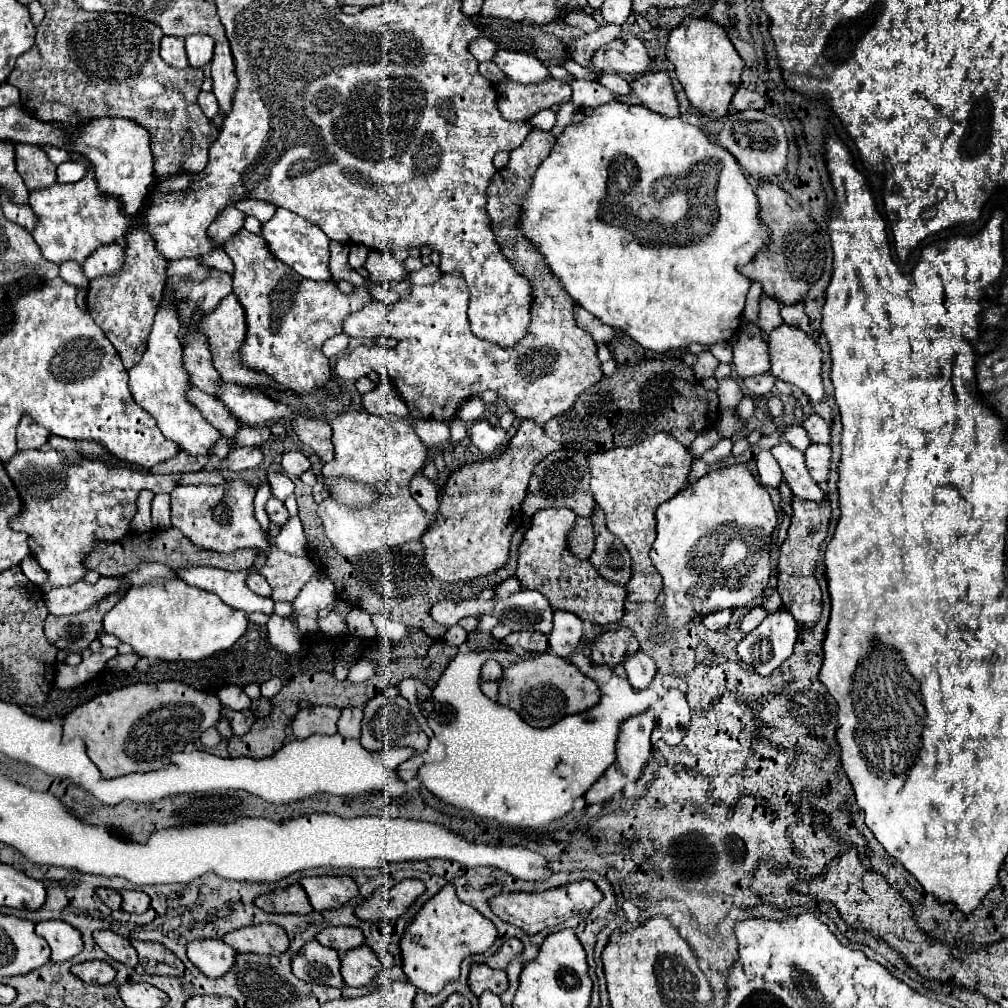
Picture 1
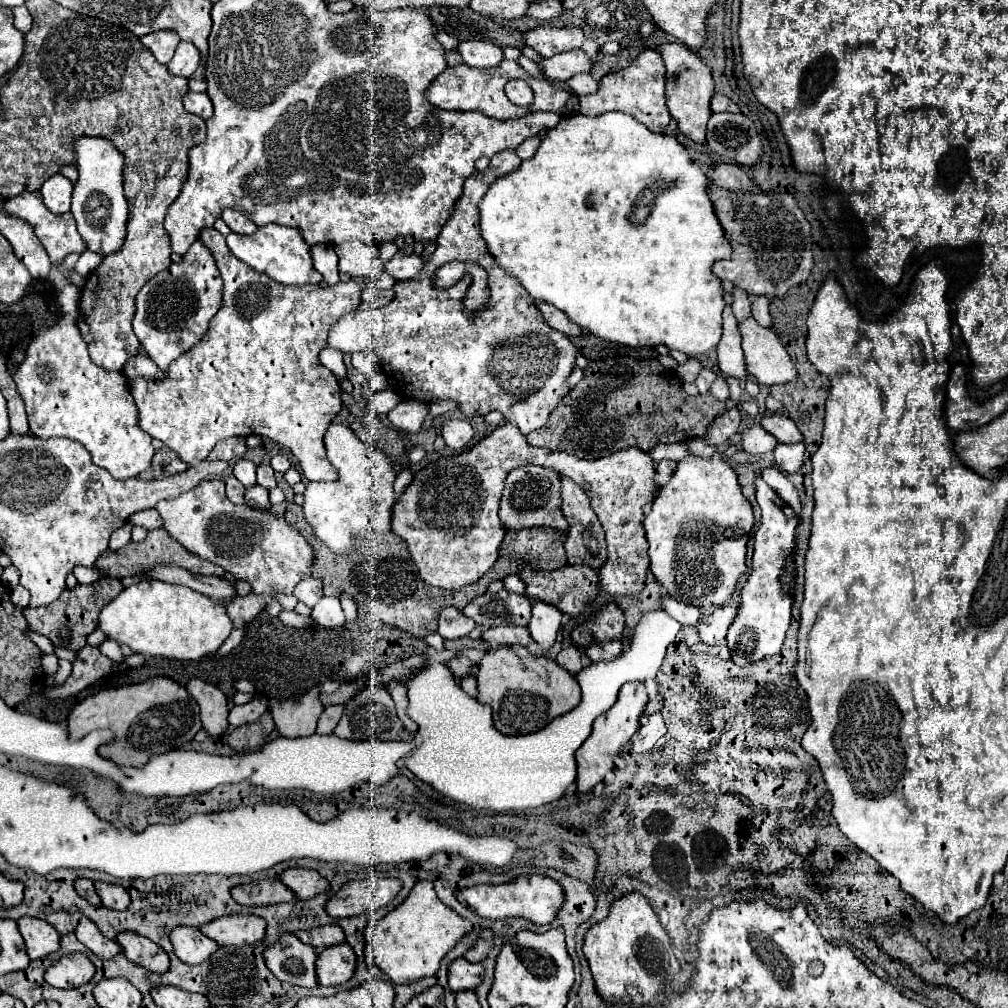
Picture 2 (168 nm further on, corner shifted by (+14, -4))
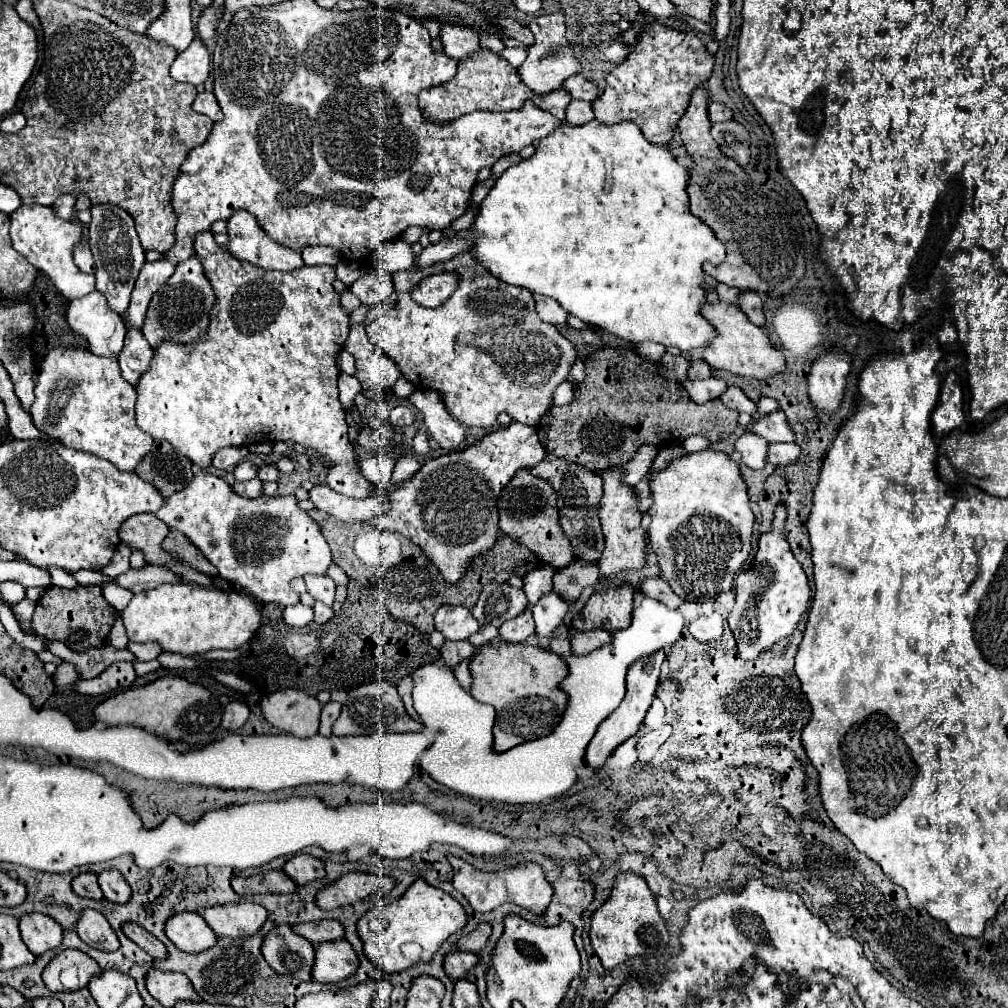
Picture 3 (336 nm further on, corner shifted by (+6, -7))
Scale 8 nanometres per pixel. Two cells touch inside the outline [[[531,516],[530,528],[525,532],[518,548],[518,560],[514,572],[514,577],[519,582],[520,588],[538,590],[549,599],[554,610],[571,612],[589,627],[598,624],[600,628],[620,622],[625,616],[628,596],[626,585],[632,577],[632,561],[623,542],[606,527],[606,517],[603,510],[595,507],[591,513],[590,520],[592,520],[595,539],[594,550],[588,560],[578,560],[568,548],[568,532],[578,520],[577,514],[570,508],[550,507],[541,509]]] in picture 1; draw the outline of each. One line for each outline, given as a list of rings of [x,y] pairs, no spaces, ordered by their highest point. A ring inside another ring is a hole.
[[[550,507],[541,509],[531,516],[530,528],[525,532],[518,548],[518,560],[514,572],[514,577],[519,582],[520,588],[538,590],[549,599],[554,610],[571,612],[589,627],[598,624],[600,628],[620,622],[625,616],[625,605],[628,596],[626,587],[619,587],[619,584],[605,580],[604,576],[599,574],[589,560],[578,560],[568,548],[568,532],[575,526],[575,521],[578,520],[577,514],[567,507]]]
[[[594,508],[590,520],[595,535],[594,550],[588,559],[590,564],[605,580],[626,587],[632,577],[632,561],[627,548],[606,527],[606,517],[601,508]]]

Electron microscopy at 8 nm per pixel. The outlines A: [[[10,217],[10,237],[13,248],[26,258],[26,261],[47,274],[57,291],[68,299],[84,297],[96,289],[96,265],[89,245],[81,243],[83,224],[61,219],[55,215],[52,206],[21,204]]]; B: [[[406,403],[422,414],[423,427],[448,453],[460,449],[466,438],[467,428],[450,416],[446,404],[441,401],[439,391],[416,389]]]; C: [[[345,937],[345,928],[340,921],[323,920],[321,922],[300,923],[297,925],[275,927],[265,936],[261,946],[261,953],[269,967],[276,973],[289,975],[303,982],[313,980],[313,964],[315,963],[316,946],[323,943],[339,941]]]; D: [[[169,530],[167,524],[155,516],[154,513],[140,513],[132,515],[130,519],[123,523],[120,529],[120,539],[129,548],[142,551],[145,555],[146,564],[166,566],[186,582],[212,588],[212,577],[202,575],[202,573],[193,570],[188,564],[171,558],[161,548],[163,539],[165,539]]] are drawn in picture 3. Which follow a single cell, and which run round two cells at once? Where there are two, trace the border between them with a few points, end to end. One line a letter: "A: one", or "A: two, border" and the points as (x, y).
A: two, border (80, 241), (74, 246), (72, 253), (73, 262), (84, 272), (93, 274)
B: one
C: two, border (291, 926), (290, 928), (295, 933), (308, 939), (315, 946)
D: one

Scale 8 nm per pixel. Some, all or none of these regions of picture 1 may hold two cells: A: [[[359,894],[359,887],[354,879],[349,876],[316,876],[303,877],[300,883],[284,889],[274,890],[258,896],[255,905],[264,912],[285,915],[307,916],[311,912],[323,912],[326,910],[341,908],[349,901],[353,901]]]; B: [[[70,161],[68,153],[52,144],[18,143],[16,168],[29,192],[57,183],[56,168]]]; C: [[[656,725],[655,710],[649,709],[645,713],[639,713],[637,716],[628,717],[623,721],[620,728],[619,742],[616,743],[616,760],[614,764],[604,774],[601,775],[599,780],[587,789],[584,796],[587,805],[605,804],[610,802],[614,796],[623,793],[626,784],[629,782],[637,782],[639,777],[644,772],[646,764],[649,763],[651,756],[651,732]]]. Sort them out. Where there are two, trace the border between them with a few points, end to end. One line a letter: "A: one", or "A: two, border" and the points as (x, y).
A: two, border (300, 883), (310, 906), (314, 910)
B: two, border (38, 145), (46, 156), (56, 165)
C: one

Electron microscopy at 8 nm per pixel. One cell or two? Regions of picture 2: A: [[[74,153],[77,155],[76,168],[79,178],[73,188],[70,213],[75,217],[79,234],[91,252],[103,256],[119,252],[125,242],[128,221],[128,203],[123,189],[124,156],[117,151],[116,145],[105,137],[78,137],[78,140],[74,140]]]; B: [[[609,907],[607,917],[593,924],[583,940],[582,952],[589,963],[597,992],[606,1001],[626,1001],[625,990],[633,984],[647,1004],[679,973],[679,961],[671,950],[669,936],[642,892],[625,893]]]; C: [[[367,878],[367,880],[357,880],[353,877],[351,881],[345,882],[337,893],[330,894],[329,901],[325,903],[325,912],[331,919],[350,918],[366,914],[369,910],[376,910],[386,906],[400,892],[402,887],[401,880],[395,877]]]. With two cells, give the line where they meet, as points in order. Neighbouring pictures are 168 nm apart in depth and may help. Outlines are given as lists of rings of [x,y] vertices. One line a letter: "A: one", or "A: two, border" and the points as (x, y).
A: one
B: one
C: one

